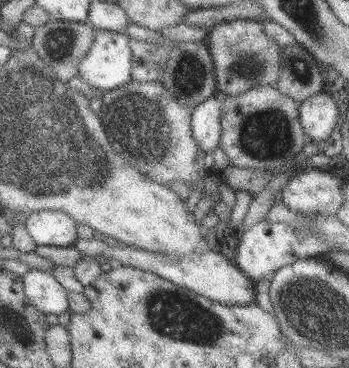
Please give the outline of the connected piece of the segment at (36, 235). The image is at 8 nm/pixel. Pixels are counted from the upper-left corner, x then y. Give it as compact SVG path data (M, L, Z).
M32 211L27 213L24 226L36 245L71 247L79 238L76 221L63 211Z

